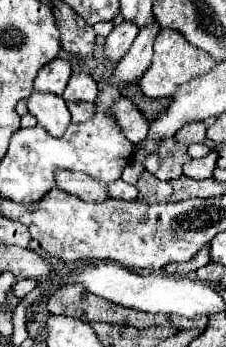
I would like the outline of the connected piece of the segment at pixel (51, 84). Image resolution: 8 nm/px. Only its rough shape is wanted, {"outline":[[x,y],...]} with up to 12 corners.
{"outline":[[56,58],[38,72],[34,90],[62,94],[70,62]]}

